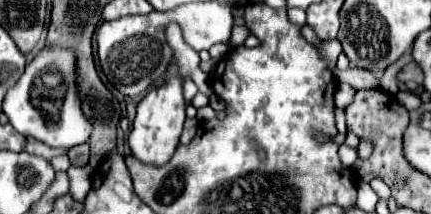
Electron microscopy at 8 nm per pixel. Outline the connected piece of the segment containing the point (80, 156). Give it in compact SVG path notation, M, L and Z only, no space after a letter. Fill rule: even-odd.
M89 144L75 146L75 148L71 148L67 154L69 154L73 166L85 166L85 164L89 162Z

